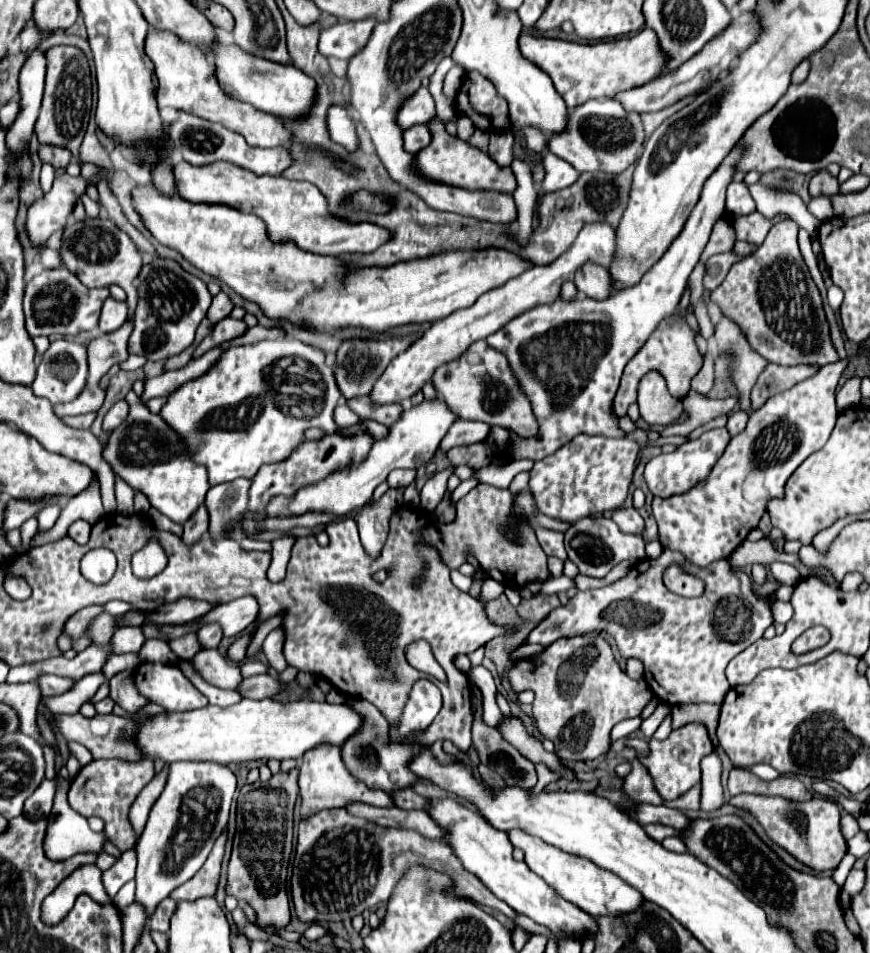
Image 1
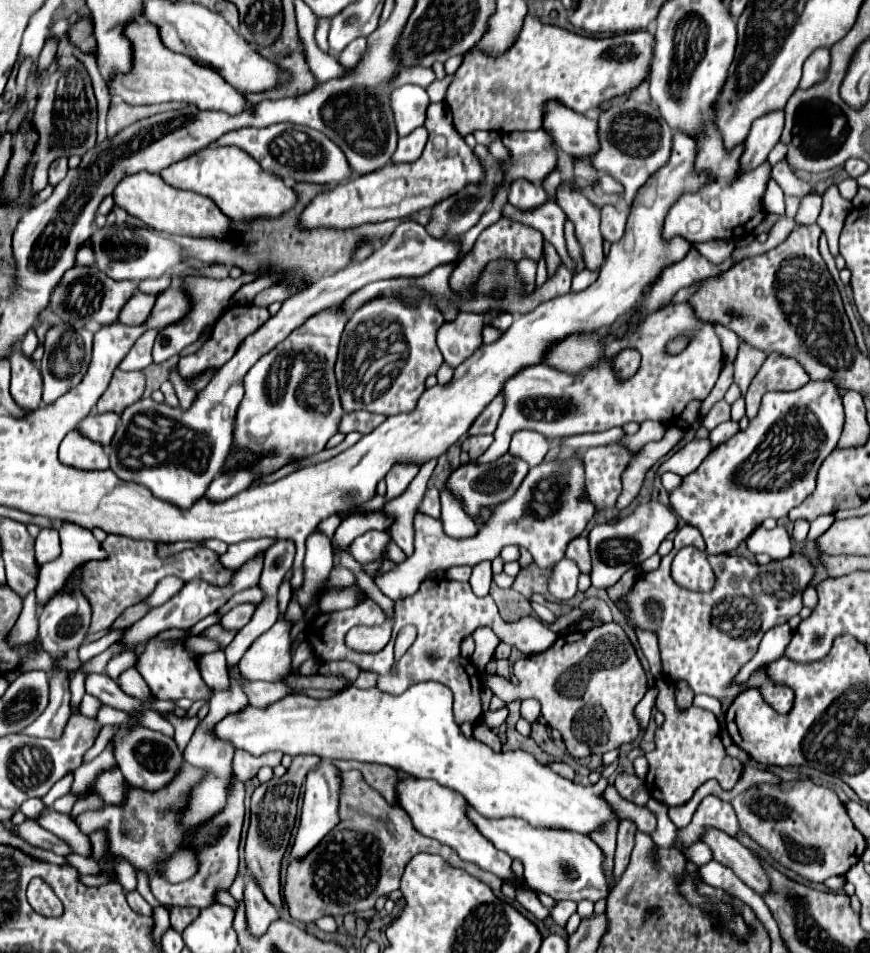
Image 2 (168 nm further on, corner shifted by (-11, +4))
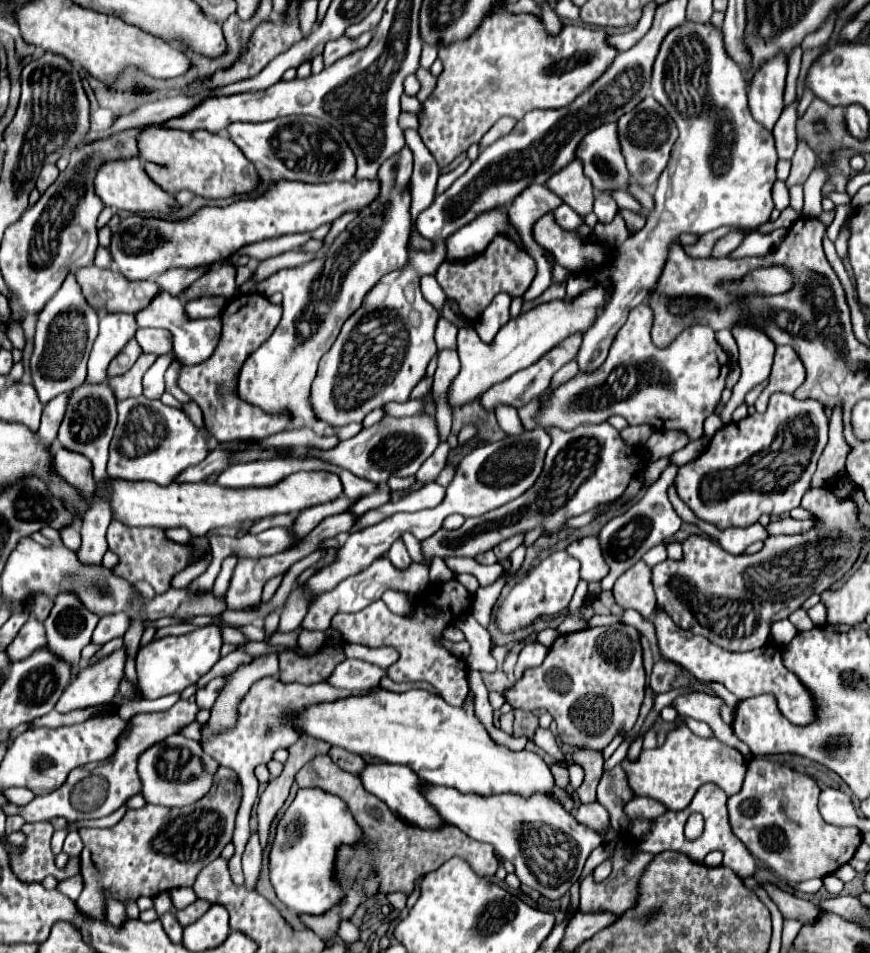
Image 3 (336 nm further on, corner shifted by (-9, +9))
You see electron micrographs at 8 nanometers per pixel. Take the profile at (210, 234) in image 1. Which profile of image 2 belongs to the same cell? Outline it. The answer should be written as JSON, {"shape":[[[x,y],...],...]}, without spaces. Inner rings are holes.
{"shape":[[[142,171],[132,177],[126,177],[114,189],[114,201],[118,207],[126,209],[130,215],[140,217],[146,225],[150,225],[158,231],[164,231],[170,235],[194,237],[194,239],[210,239],[218,245],[228,245],[232,249],[246,249],[242,235],[238,235],[232,229],[232,219],[226,217],[212,199],[192,193],[192,191],[180,191],[180,189],[168,185],[156,173]]]}

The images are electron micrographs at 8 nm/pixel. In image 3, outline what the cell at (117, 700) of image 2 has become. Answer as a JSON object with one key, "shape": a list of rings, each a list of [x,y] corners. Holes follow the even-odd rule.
{"shape":[[[180,700],[176,702],[170,710],[166,712],[152,712],[152,714],[136,714],[132,718],[132,726],[126,728],[120,744],[118,744],[118,752],[106,760],[106,764],[100,764],[94,770],[86,770],[86,766],[76,768],[74,772],[70,772],[66,784],[46,796],[36,796],[30,804],[26,806],[14,806],[14,804],[4,804],[2,810],[6,816],[20,816],[24,818],[24,822],[34,824],[34,822],[46,822],[52,818],[66,818],[68,822],[78,822],[78,820],[92,820],[92,818],[102,818],[112,814],[114,810],[118,810],[120,806],[124,806],[128,802],[128,798],[136,796],[142,792],[142,782],[138,778],[138,770],[136,770],[136,762],[138,756],[148,750],[152,744],[158,744],[162,740],[166,740],[172,734],[178,734],[184,726],[192,724],[196,720],[198,714],[198,706],[196,702],[190,700]]]}

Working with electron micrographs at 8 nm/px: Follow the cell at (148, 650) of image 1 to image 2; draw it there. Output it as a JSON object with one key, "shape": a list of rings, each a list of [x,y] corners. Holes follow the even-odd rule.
{"shape":[[[188,637],[184,641],[184,647],[190,651],[190,653],[198,653],[198,655],[204,655],[204,653],[212,653],[218,647],[216,641],[210,641],[210,639],[202,639],[202,637]]]}

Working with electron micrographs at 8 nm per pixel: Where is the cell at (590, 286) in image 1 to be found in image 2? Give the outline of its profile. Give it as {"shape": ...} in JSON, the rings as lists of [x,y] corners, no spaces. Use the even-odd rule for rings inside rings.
{"shape":[[[562,185],[556,193],[556,203],[574,223],[576,239],[582,249],[582,261],[588,271],[600,271],[604,263],[604,239],[600,233],[600,211],[582,195]]]}

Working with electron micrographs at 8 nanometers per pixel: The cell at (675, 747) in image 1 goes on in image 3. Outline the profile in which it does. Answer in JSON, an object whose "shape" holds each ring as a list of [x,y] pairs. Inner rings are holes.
{"shape":[[[684,722],[668,734],[664,746],[658,750],[642,750],[636,762],[624,758],[620,766],[626,772],[626,780],[634,796],[660,800],[670,810],[684,810],[692,802],[696,790],[706,782],[718,784],[728,796],[732,796],[742,788],[746,774],[746,760],[740,752],[716,738],[700,738],[692,734]]]}

